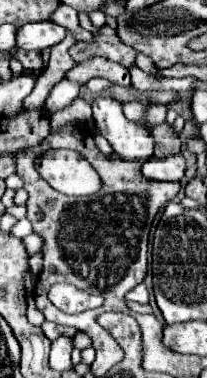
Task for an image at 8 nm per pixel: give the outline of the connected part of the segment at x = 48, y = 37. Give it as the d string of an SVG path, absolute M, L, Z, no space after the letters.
M46 20L46 22L30 22L22 26L18 30L16 42L18 42L18 48L40 52L44 48L52 48L64 38L66 38L66 28L54 24L52 20Z

